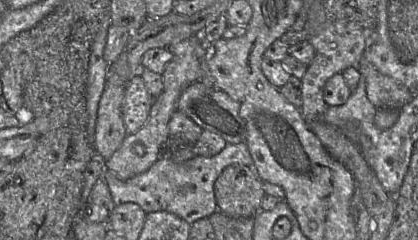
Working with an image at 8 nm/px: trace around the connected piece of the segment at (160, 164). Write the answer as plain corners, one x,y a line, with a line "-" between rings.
228,143
225,148
213,157
195,156
184,162
174,162
170,157
162,155
146,172
127,180
121,180
111,171
105,170
104,158
96,156
88,162
84,172
82,190
82,207
88,202
88,197
97,179
104,176
113,202
138,204
146,213
165,211
182,218
189,224
208,217
218,210
215,199
214,184
221,172
229,165
254,167
251,154
245,143

